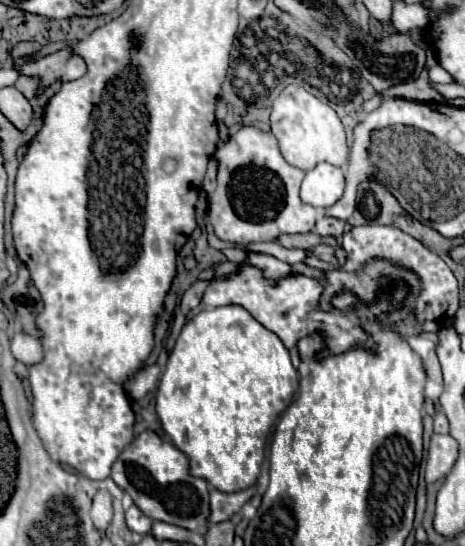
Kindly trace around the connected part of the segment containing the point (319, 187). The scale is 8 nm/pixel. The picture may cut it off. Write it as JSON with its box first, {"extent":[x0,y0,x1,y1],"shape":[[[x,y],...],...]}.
{"extent":[300,164,344,208],"shape":[[[318,164],[310,172],[300,188],[300,198],[316,208],[328,208],[344,194],[344,170],[332,164]]]}

